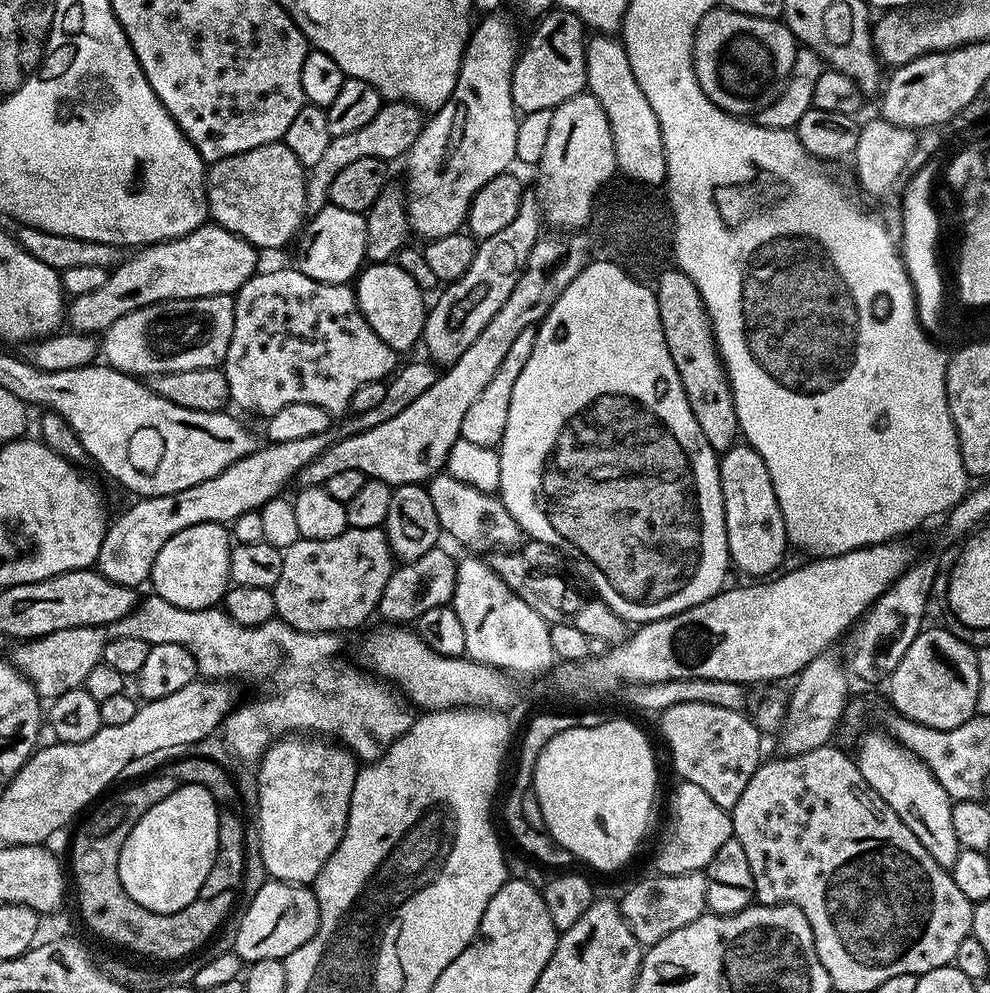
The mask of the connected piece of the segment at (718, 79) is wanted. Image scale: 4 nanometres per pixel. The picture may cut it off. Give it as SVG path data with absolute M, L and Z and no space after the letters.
M716 6L698 26L692 61L706 95L724 112L744 118L779 96L782 85L792 75L797 47L796 35L780 20L750 18L750 14L734 14Z

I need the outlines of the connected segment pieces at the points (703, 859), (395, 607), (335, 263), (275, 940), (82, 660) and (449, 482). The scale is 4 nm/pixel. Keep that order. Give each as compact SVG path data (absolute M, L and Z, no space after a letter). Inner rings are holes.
M683 782L677 785L672 792L672 825L656 852L655 871L661 876L704 872L714 854L718 854L719 847L733 839L729 809L718 806L718 802L698 786Z
M437 546L430 549L428 553L422 554L416 561L401 563L399 566L393 567L390 578L386 582L386 590L382 590L382 598L378 609L379 615L384 615L388 619L385 621L389 625L407 625L409 622L416 621L422 614L426 614L426 610L434 610L434 606L451 604L454 586L456 585L457 561L455 559L452 560L451 554L443 552L442 548Z
M329 203L307 221L303 236L304 261L298 264L302 274L328 284L348 284L361 271L366 260L366 219L361 213L342 210Z
M265 879L265 884L252 896L240 925L236 928L234 952L241 961L251 962L262 958L285 960L298 946L306 946L320 925L318 898L311 887L302 884L285 884L283 880Z
M107 627L54 630L54 634L17 643L10 655L10 663L32 683L40 697L51 702L83 685L86 674L90 674L90 670L103 661L109 639Z
M439 472L432 477L427 483L427 489L430 499L434 505L436 516L438 516L441 531L450 534L456 541L464 546L468 546L474 552L490 552L494 549L510 550L518 546L518 542L523 541L524 535L514 521L513 516L506 509L503 500L493 493L478 490L476 487L470 486L468 483L460 482L460 480L449 475L447 472Z

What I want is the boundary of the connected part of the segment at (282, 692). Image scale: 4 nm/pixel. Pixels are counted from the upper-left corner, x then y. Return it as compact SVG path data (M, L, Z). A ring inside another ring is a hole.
M148 594L145 600L143 597L129 616L115 624L114 632L118 636L142 638L149 646L182 646L190 650L197 673L210 680L223 681L228 678L224 676L262 676L268 672L276 672L276 696L264 696L253 704L233 707L224 719L224 740L228 743L229 750L240 760L259 761L273 744L289 734L319 734L324 738L335 738L357 761L381 760L390 746L394 746L394 742L398 742L398 738L402 738L402 734L410 730L414 719L413 709L405 703L395 687L389 686L375 674L369 674L359 667L356 669L340 657L341 637L334 632L294 630L278 618L267 620L258 626L246 626L234 622L234 618L230 618L223 607L190 610L174 606L155 594Z

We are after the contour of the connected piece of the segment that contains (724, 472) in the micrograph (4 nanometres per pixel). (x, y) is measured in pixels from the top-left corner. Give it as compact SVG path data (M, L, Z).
M738 442L730 451L719 457L720 489L724 495L724 525L728 539L728 559L731 567L745 572L748 578L768 578L781 567L784 560L784 551L790 548L784 515L778 506L778 498L774 494L774 486L770 482L770 474L766 470L766 462L756 449L746 442Z

